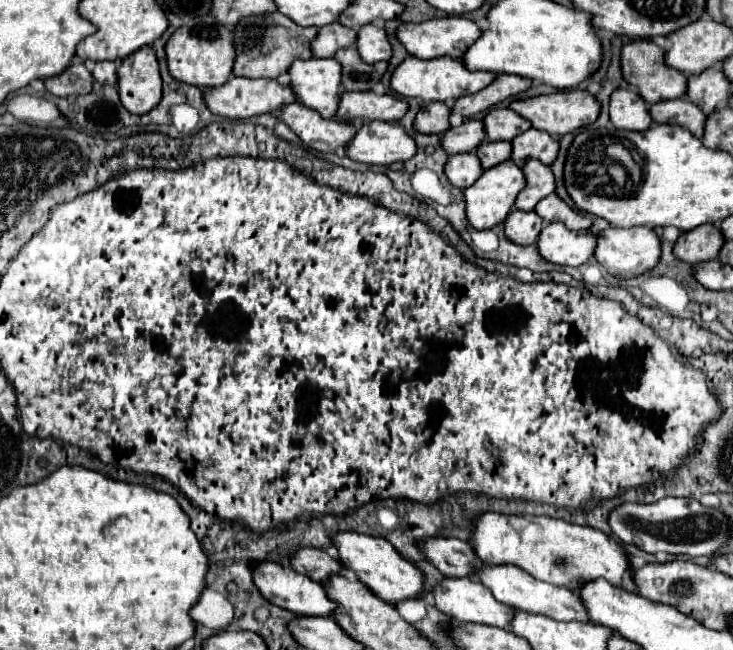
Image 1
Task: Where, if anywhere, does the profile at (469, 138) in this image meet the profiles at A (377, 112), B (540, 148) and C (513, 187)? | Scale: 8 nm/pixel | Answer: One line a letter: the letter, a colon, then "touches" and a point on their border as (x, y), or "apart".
A: apart
B: apart
C: apart

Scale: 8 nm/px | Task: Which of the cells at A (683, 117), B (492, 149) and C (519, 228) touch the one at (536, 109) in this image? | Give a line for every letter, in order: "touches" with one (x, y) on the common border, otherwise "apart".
A: apart
B: apart
C: apart

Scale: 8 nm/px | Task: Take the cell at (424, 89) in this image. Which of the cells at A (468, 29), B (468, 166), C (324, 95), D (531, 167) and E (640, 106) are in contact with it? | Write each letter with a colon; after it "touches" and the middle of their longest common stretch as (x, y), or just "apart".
A: touches (434, 57)
B: apart
C: apart
D: apart
E: apart

